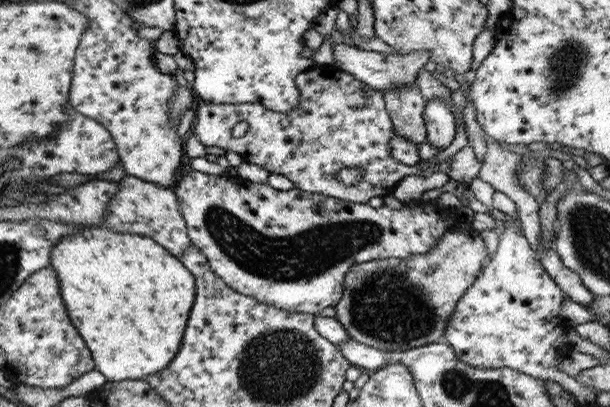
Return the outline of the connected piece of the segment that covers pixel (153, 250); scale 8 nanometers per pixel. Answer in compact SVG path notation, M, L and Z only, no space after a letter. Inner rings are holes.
M89 225L83 226L71 235L61 237L51 249L49 256L50 265L55 272L59 282L60 296L64 301L66 314L73 327L78 331L79 337L84 341L90 351L94 363L94 369L103 374L107 380L141 380L146 375L153 375L165 369L169 362L175 357L181 343L185 321L188 320L189 310L194 302L195 295L194 277L187 271L187 268L179 261L179 258L172 256L162 245L155 243L150 237L135 235L134 233L119 233L106 227Z

